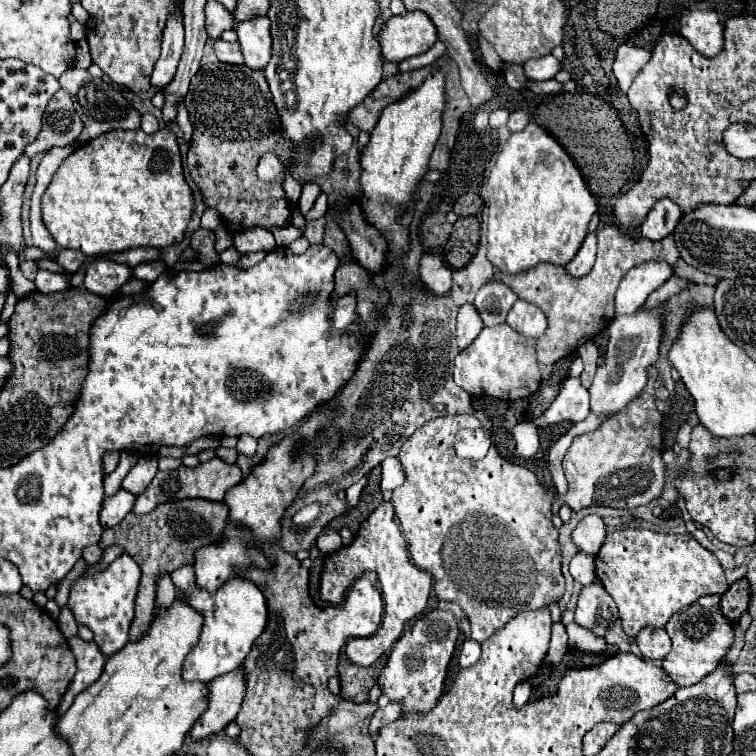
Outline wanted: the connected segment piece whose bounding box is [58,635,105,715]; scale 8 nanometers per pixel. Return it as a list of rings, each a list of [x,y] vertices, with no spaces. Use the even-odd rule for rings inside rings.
[[[75,635],[75,637],[69,639],[69,647],[75,653],[77,671],[69,685],[69,689],[67,689],[67,693],[65,693],[65,697],[62,697],[58,706],[60,708],[58,709],[59,715],[69,709],[69,705],[73,703],[75,697],[83,689],[87,689],[93,681],[99,679],[99,675],[103,671],[103,665],[105,665],[105,655],[101,653],[99,645],[83,641],[79,635]]]

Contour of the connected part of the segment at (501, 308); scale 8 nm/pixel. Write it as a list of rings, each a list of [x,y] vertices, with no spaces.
[[[493,279],[487,281],[477,297],[475,297],[475,307],[483,319],[483,323],[487,327],[505,323],[507,314],[509,313],[513,303],[517,301],[517,293],[513,293],[513,289],[509,289],[509,285]]]

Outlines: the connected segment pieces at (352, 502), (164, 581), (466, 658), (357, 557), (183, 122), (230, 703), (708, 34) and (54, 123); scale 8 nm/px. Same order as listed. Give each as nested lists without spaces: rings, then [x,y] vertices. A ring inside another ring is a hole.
[[[361,477],[361,481],[357,481],[351,489],[347,489],[347,501],[349,501],[349,509],[353,509],[359,501],[359,495],[363,491],[363,487],[367,485],[367,477]]]
[[[163,575],[157,581],[157,599],[155,599],[155,605],[157,603],[163,605],[163,601],[165,601],[165,605],[169,605],[169,601],[173,601],[175,595],[177,595],[177,591],[175,591],[175,585],[173,585],[171,577],[169,575]]]
[[[467,639],[463,645],[461,645],[461,653],[459,653],[459,665],[461,667],[471,667],[477,663],[481,655],[481,645],[473,639]]]
[[[381,503],[369,515],[349,547],[343,547],[339,553],[327,557],[321,575],[321,599],[329,601],[331,605],[343,603],[351,583],[355,583],[355,579],[365,571],[375,571],[383,581],[383,599],[387,601],[387,613],[383,613],[383,623],[377,633],[371,637],[353,637],[345,645],[347,657],[363,667],[375,663],[385,651],[391,649],[391,645],[399,639],[405,623],[425,609],[431,591],[431,575],[415,567],[409,559],[407,543],[399,525],[395,523],[391,503]]]
[[[181,101],[181,105],[177,105],[177,123],[181,125],[181,129],[183,129],[183,137],[189,141],[191,139],[191,133],[193,133],[193,127],[191,127],[191,123],[189,123],[189,113],[187,113],[187,107],[185,107],[185,103]]]
[[[241,667],[221,677],[215,677],[209,685],[209,691],[211,693],[207,711],[189,731],[193,741],[203,741],[205,737],[221,733],[239,713],[245,693],[245,677],[241,675]]]
[[[687,11],[681,17],[681,35],[703,57],[715,57],[723,49],[723,27],[715,11]]]
[[[59,89],[43,113],[43,129],[39,137],[25,147],[25,155],[33,157],[51,147],[67,147],[81,135],[83,121],[77,117],[73,101],[65,89]]]

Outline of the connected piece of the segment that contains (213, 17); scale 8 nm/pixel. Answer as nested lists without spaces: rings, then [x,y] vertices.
[[[207,1],[207,5],[205,5],[205,27],[207,27],[207,35],[211,39],[219,39],[223,31],[235,29],[235,21],[233,21],[233,15],[221,3]]]

